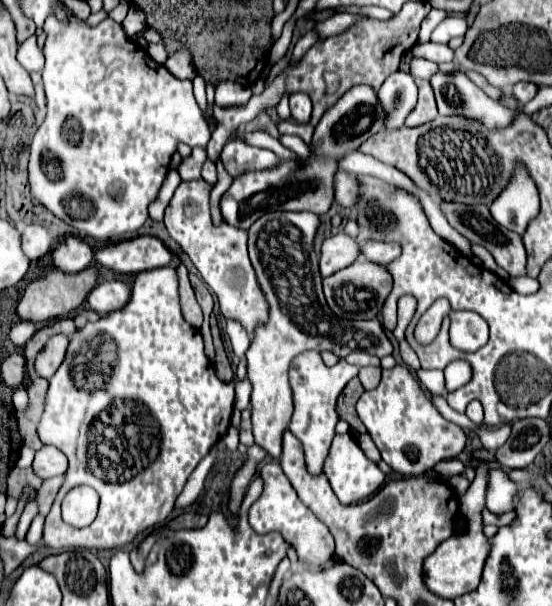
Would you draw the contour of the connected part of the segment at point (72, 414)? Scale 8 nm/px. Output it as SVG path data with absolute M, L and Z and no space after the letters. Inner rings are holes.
M160 267L142 271L134 281L130 301L122 309L100 317L96 323L86 323L86 327L70 337L68 355L48 379L44 413L36 431L42 443L58 447L68 457L68 471L46 515L42 543L66 551L116 549L130 543L144 529L164 523L190 473L220 439L220 425L222 435L226 433L232 409L234 381L226 383L216 377L212 363L204 355L202 333L188 325L178 309L176 269ZM76 485L90 485L100 495L98 517L92 525L82 529L70 527L60 519L60 501L64 493Z

